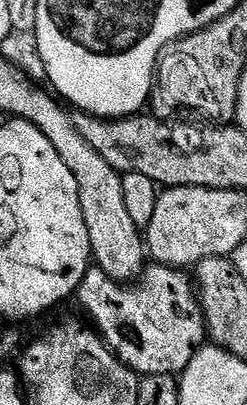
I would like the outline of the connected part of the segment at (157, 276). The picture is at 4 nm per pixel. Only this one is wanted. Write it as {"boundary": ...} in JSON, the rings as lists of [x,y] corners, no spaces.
{"boundary":[[[146,265],[140,278],[132,284],[111,280],[102,270],[91,268],[83,276],[75,295],[75,302],[85,309],[84,317],[95,327],[118,360],[133,369],[138,376],[146,374],[180,375],[187,368],[197,351],[207,342],[205,317],[201,315],[201,303],[195,293],[194,283],[184,269],[172,266]]]}

